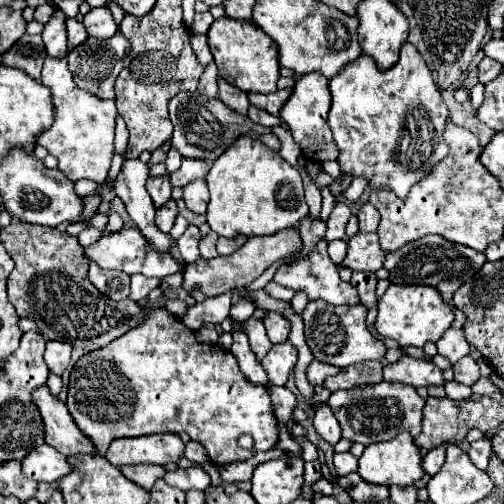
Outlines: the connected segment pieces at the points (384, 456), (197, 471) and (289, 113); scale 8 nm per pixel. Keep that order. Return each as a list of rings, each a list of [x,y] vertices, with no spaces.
[[[399,432],[385,444],[367,446],[359,458],[359,476],[369,484],[411,486],[423,478],[421,454],[409,432]]]
[[[191,466],[191,468],[185,468],[185,470],[179,468],[175,472],[167,472],[165,482],[169,486],[175,486],[175,488],[187,492],[187,490],[193,490],[193,488],[195,490],[205,490],[211,480],[209,480],[207,472],[203,472],[201,466]]]
[[[313,72],[305,74],[297,80],[291,98],[285,102],[285,108],[281,108],[281,120],[289,126],[293,140],[299,144],[303,156],[307,160],[315,162],[327,162],[327,160],[337,160],[339,150],[335,146],[335,140],[331,136],[331,130],[327,126],[327,112],[331,108],[331,94],[329,94],[329,84],[327,78]]]

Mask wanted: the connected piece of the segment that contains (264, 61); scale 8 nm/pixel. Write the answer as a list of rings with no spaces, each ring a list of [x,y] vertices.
[[[223,16],[211,24],[207,38],[209,38],[213,60],[219,68],[219,76],[223,80],[237,86],[243,92],[269,94],[277,90],[277,80],[279,80],[277,46],[265,32],[261,32],[261,28],[257,28],[251,22],[241,22]]]

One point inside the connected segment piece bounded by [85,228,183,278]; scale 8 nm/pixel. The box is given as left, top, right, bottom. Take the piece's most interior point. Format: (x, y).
(127, 251)

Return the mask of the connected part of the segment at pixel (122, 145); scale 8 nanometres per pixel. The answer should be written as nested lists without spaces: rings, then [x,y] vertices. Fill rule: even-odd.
[[[117,118],[117,130],[115,130],[115,152],[125,160],[125,152],[127,152],[127,142],[129,142],[129,132],[125,128],[125,122],[121,118]]]

